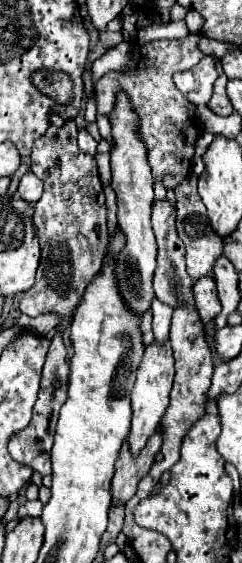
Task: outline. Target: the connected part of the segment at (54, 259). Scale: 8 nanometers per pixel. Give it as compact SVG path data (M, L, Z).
M67 120L61 128L49 126L47 132L35 140L33 152L31 152L31 170L37 174L43 184L45 192L41 200L35 204L33 222L37 228L37 236L41 242L41 262L37 268L37 280L31 290L27 290L19 302L19 310L27 316L39 316L39 314L59 314L61 316L61 330L69 328L69 320L73 318L73 310L79 304L87 284L101 268L101 258L105 254L107 246L107 216L105 216L105 194L101 176L97 170L97 162L93 156L83 154L77 146L77 124L75 120Z

